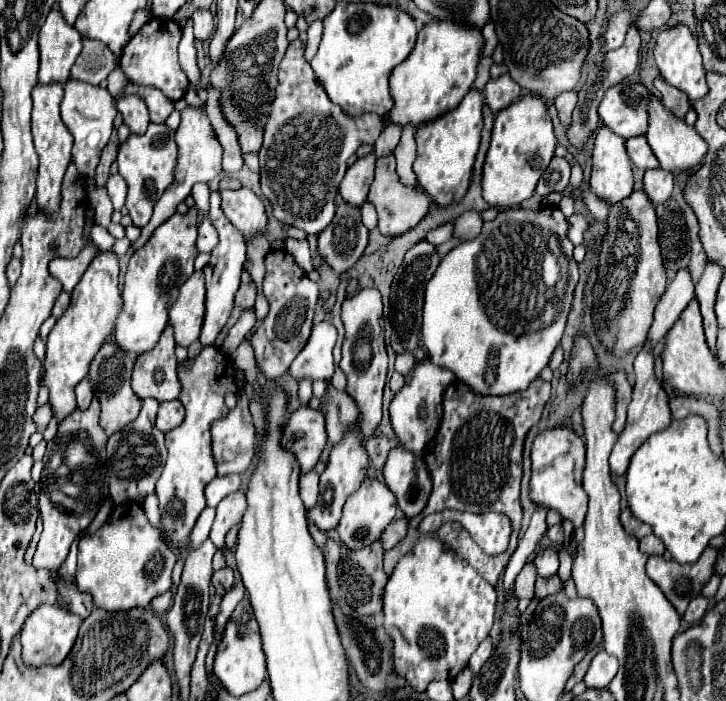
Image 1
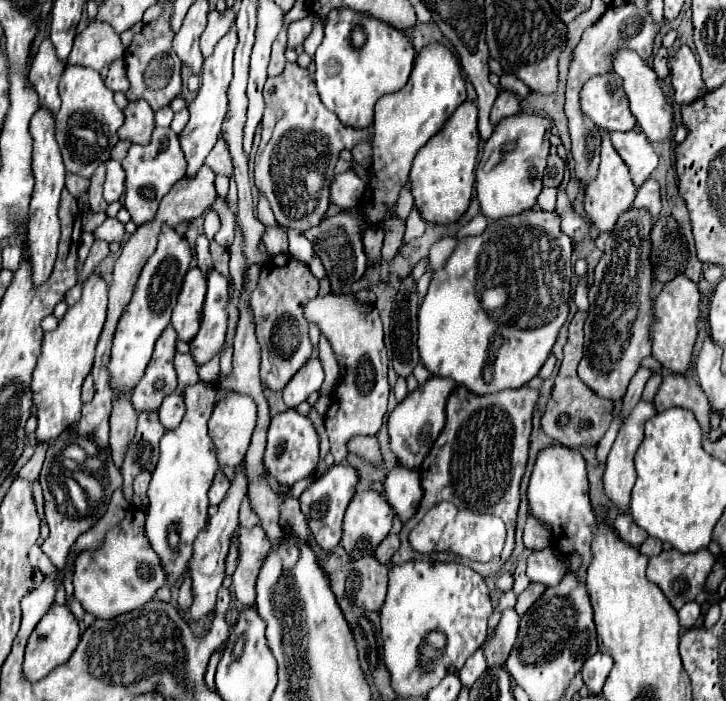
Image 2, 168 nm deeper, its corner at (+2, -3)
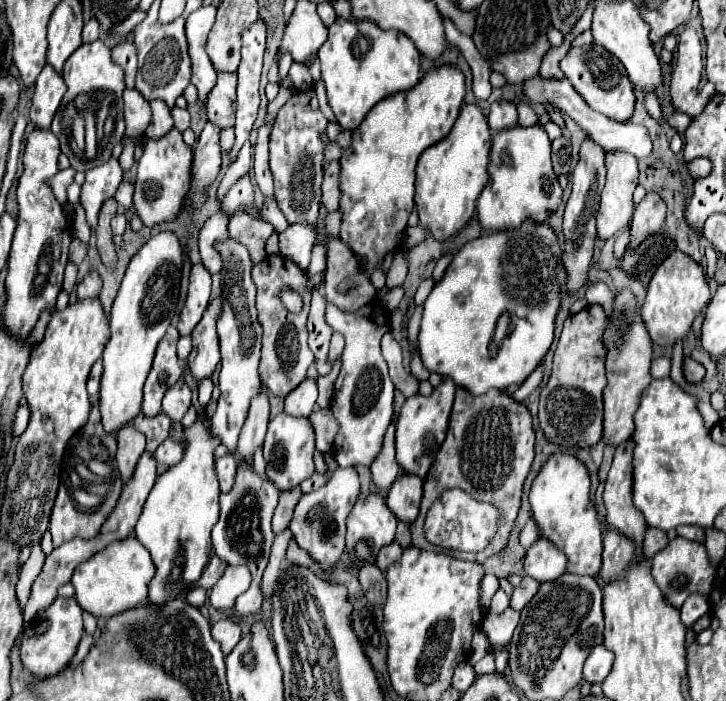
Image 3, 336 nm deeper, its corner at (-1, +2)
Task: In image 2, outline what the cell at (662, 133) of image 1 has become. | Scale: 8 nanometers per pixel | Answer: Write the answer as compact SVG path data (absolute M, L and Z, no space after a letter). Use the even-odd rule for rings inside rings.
M617 50L615 52L615 58L613 58L613 70L623 78L623 88L627 92L627 98L629 98L629 104L631 104L631 112L637 118L637 124L643 130L643 134L653 144L659 144L659 142L669 140L671 134L673 134L673 128L675 128L675 124L673 124L673 108L665 100L663 90L659 88L657 76L651 70L651 66L647 62L643 62L631 50Z

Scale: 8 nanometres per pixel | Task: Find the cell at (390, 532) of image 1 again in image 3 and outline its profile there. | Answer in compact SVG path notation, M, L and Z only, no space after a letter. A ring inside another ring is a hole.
M392 543L388 547L382 547L382 551L376 557L376 567L380 571L386 571L390 567L390 563L394 563L394 561L400 559L400 555L402 555L402 547L398 543Z

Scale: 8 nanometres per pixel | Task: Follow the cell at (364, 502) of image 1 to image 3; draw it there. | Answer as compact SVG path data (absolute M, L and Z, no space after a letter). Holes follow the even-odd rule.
M368 495L368 497L360 497L352 509L352 513L348 515L348 533L346 533L346 553L350 555L350 561L358 567L370 565L376 561L376 555L382 547L386 547L386 543L394 541L394 533L396 533L396 525L398 519L394 517L394 513L386 507L384 499L380 495Z

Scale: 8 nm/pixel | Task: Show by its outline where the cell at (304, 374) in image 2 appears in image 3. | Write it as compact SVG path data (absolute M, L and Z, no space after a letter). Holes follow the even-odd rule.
M306 379L306 381L302 381L302 385L296 387L294 393L290 393L286 397L286 401L284 401L284 413L292 415L292 417L308 417L312 413L316 397L318 397L316 381Z

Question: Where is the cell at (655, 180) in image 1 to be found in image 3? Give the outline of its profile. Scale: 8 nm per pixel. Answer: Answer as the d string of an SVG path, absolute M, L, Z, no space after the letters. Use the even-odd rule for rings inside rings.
M648 193L634 211L628 249L636 249L646 237L654 235L662 227L664 217L666 217L666 203L658 193Z

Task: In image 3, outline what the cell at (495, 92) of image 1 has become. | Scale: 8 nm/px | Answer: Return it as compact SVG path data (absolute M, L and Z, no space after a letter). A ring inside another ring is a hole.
M510 101L492 103L490 115L488 115L488 125L490 125L490 129L494 133L514 127L516 121L518 121L518 113L516 113L516 105L514 103L510 103Z

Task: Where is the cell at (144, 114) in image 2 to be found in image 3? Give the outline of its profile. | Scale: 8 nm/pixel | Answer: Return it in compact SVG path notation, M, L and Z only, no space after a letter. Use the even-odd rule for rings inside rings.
M156 99L150 105L152 105L154 115L152 115L152 123L146 129L146 137L148 139L160 139L162 135L166 135L174 127L174 119L172 119L172 113L166 107L166 103Z

